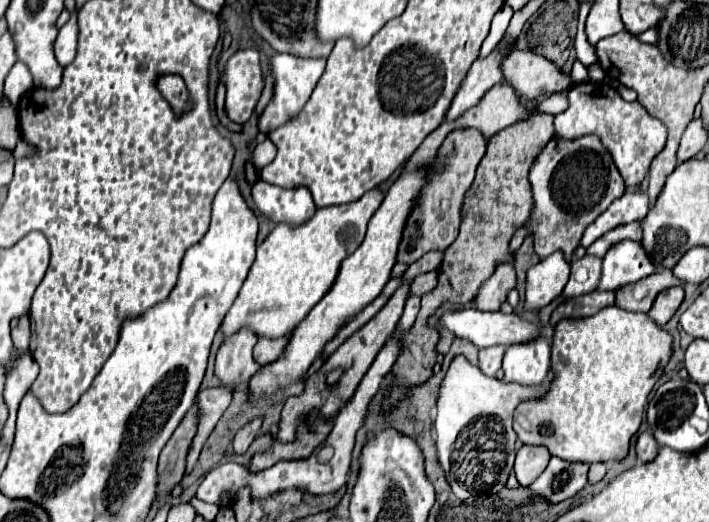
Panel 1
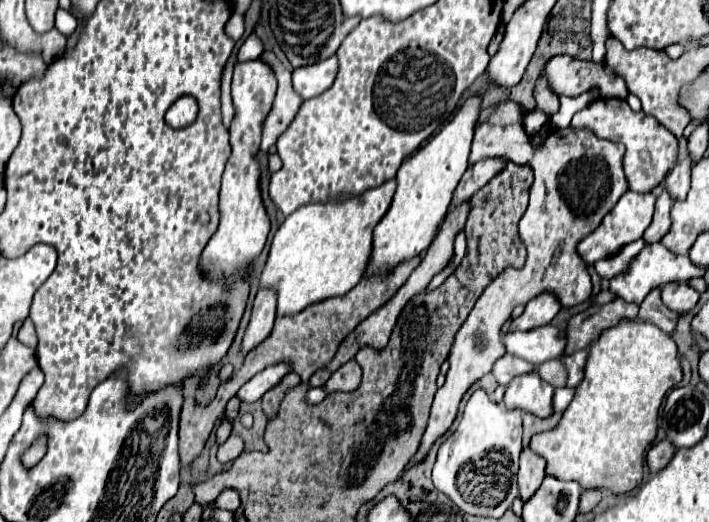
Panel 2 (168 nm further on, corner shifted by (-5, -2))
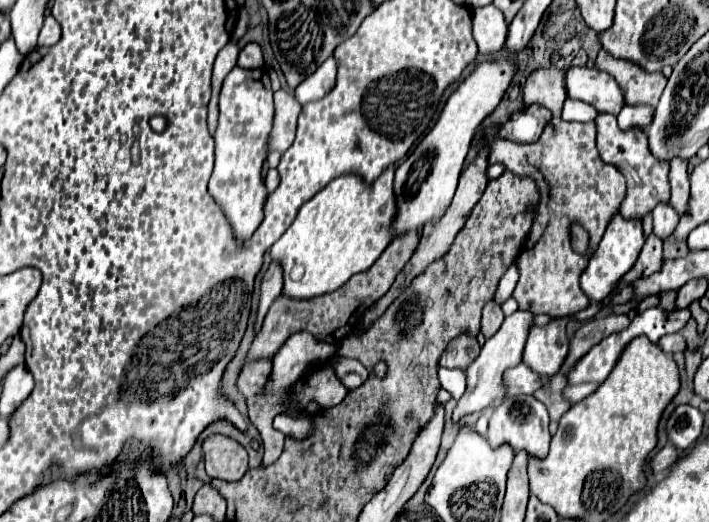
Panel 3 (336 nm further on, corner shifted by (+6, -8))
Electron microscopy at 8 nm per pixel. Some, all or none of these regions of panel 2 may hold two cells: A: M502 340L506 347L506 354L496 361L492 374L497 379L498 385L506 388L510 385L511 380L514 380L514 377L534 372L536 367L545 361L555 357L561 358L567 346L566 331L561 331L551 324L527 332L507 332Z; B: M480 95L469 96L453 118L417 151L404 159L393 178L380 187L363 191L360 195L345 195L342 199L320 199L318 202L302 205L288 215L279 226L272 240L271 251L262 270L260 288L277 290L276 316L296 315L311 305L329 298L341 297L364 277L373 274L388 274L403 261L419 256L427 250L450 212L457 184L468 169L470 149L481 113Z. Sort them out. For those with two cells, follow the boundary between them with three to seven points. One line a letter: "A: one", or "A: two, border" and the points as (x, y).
A: two, border (506, 353), (519, 356), (530, 362), (535, 368)
B: two, border (396, 178), (395, 191), (390, 205), (373, 229), (371, 253), (363, 273), (364, 276)

